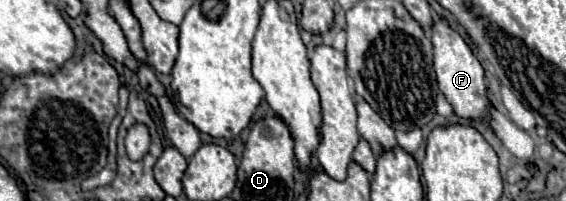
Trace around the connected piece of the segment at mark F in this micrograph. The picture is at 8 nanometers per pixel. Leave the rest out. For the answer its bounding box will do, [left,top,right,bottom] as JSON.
[430,17,488,119]

